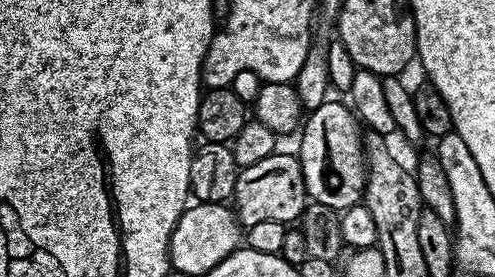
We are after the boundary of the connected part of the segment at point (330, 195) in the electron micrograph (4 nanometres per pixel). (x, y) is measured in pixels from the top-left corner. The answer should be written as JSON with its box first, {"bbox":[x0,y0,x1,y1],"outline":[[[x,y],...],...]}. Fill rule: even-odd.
{"bbox":[296,99,366,211],"outline":[[[327,99],[308,113],[301,135],[296,156],[302,164],[309,200],[337,211],[359,204],[366,191],[366,151],[364,129],[354,109],[349,104]]]}

